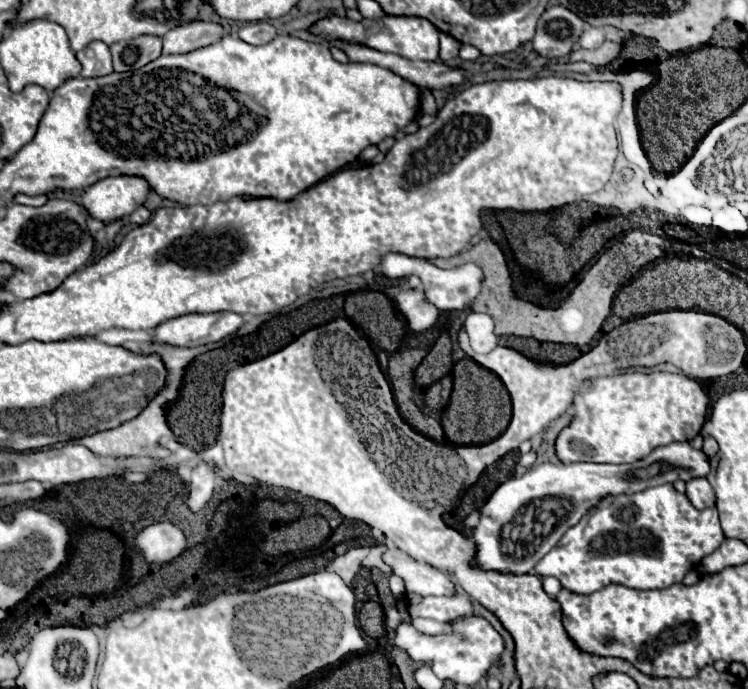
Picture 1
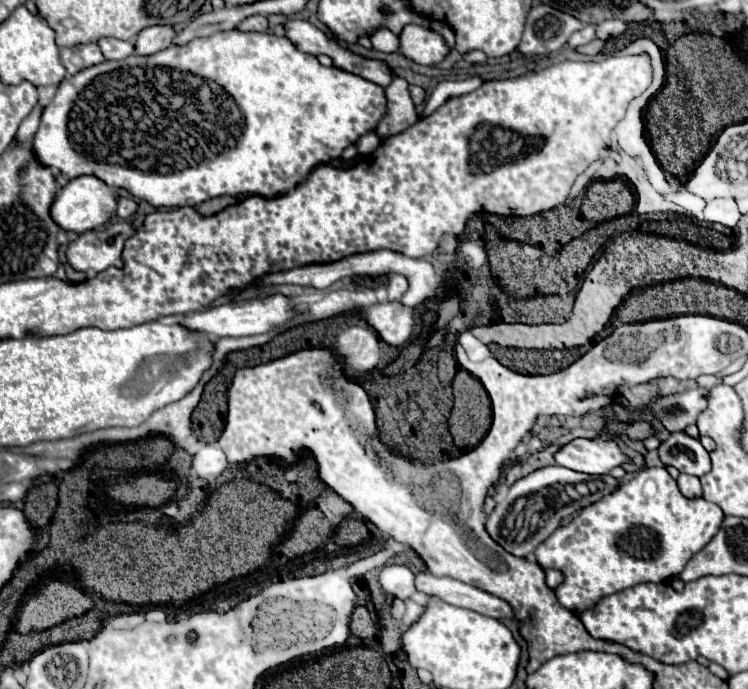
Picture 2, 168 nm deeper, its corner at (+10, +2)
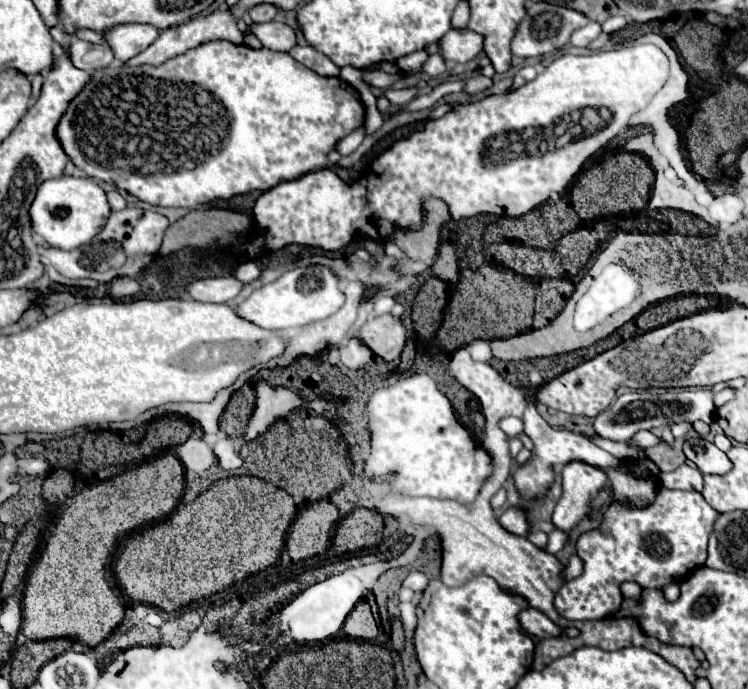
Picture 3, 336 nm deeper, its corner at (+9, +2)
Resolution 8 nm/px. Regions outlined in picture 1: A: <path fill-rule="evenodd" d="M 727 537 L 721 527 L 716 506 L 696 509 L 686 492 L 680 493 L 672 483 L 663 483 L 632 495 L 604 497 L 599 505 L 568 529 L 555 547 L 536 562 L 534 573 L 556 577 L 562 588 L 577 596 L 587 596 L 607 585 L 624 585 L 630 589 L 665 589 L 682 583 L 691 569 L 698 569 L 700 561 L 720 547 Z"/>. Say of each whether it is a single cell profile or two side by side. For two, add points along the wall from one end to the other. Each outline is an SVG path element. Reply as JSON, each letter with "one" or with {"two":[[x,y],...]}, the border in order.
{"A":"one"}

